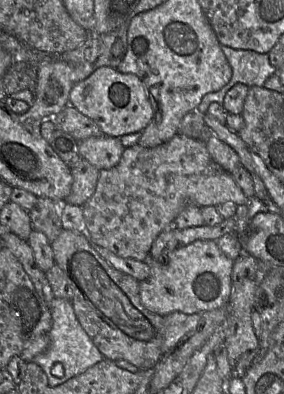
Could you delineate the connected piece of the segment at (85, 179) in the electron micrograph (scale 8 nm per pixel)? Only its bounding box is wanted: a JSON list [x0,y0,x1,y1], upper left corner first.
[64,158,100,206]

